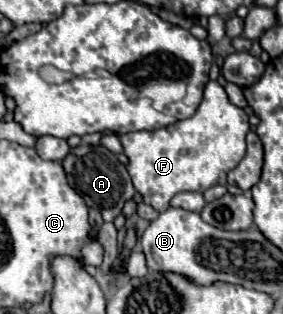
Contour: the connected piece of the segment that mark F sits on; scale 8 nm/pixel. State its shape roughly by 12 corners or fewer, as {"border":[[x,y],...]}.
{"border":[[208,82],[196,114],[120,136],[144,204],[226,184],[248,116]]}

